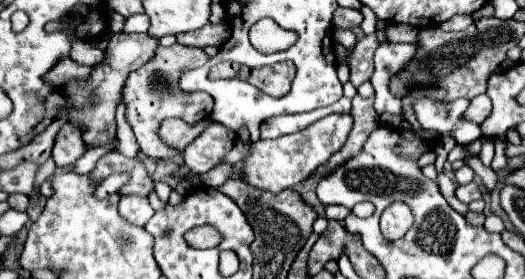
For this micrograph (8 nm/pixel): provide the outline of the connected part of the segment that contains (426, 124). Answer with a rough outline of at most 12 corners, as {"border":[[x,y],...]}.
{"border":[[469,100],[451,104],[414,102],[421,130],[460,145],[481,138],[481,128],[463,118]]}

